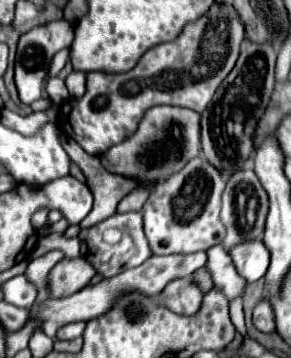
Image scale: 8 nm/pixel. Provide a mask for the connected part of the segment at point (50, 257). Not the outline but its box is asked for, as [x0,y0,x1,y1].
[26,251,64,303]

